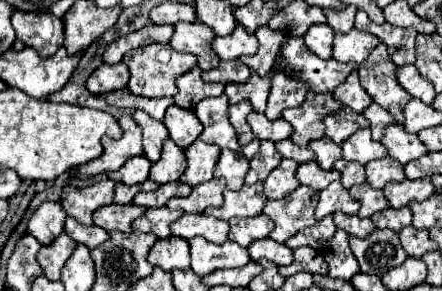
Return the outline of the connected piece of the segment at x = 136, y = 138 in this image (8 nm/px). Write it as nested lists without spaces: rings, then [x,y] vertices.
[[[123,112],[119,118],[119,124],[123,128],[123,138],[103,138],[103,156],[97,160],[91,160],[89,164],[83,164],[81,168],[75,168],[73,174],[77,176],[95,176],[101,172],[119,170],[129,158],[143,154],[143,132],[139,124],[135,124],[131,112]]]

